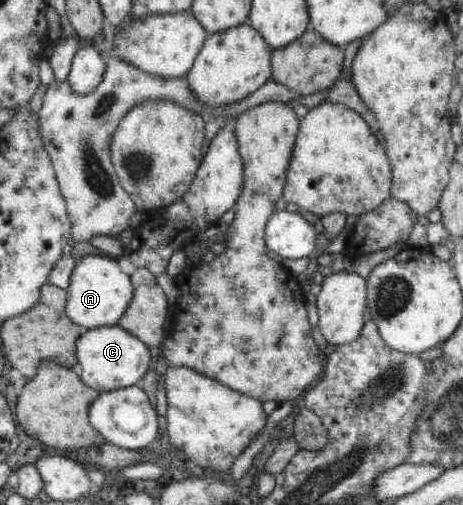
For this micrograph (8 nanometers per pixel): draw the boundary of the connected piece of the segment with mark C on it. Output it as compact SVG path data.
M116 325L92 328L77 340L77 360L81 365L81 379L99 392L128 388L141 384L149 371L149 348L137 337Z

